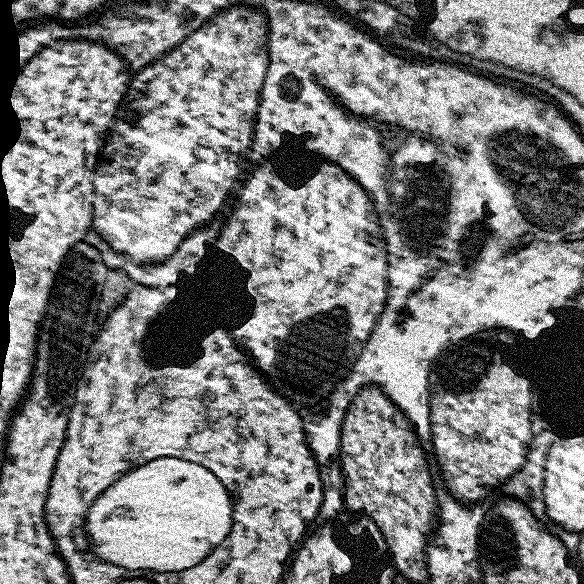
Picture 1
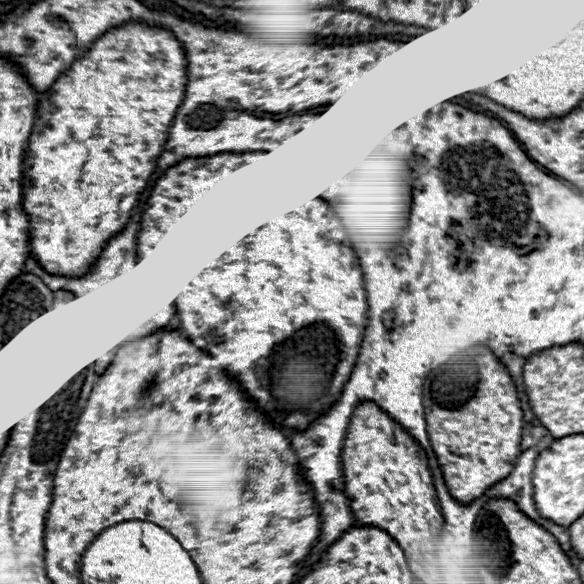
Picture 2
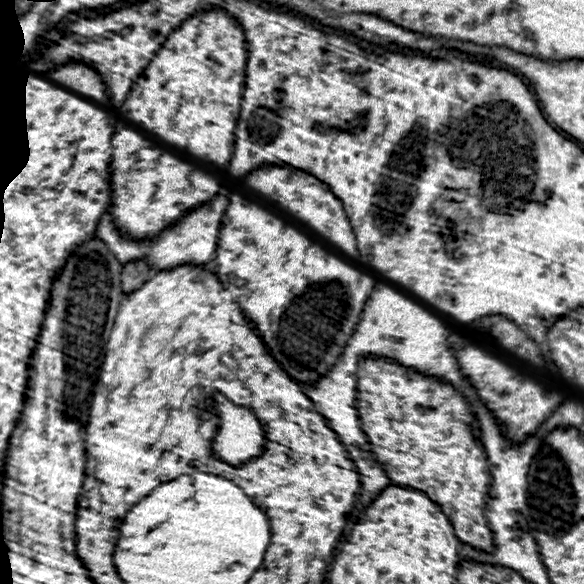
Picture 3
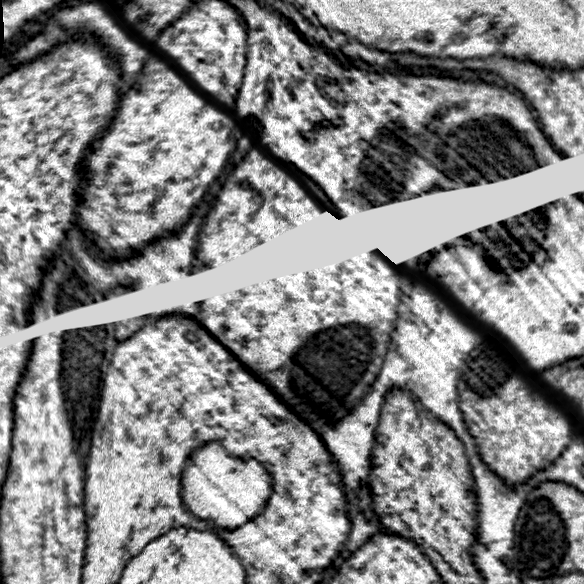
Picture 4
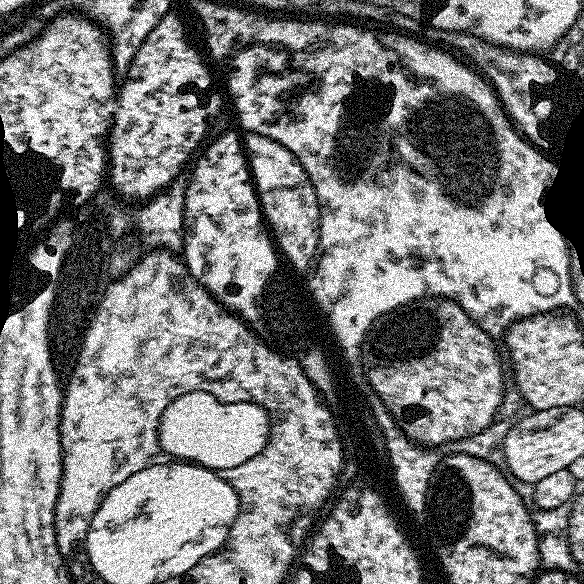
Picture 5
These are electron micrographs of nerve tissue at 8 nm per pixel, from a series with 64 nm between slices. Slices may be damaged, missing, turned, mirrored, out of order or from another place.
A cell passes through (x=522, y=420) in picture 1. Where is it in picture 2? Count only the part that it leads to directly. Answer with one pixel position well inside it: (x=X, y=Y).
(x=472, y=412)

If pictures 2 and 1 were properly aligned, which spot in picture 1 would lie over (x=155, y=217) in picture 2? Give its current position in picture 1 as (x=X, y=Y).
(x=245, y=207)

